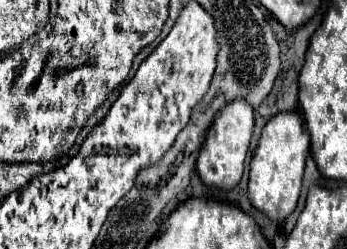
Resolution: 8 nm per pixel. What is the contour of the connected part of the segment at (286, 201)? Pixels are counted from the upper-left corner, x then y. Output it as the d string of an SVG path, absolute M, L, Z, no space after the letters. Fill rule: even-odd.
M296 111L278 113L262 129L260 143L250 161L248 197L256 209L260 209L266 217L270 217L276 223L282 223L298 205L304 161L308 153L310 153L310 133L300 113Z

